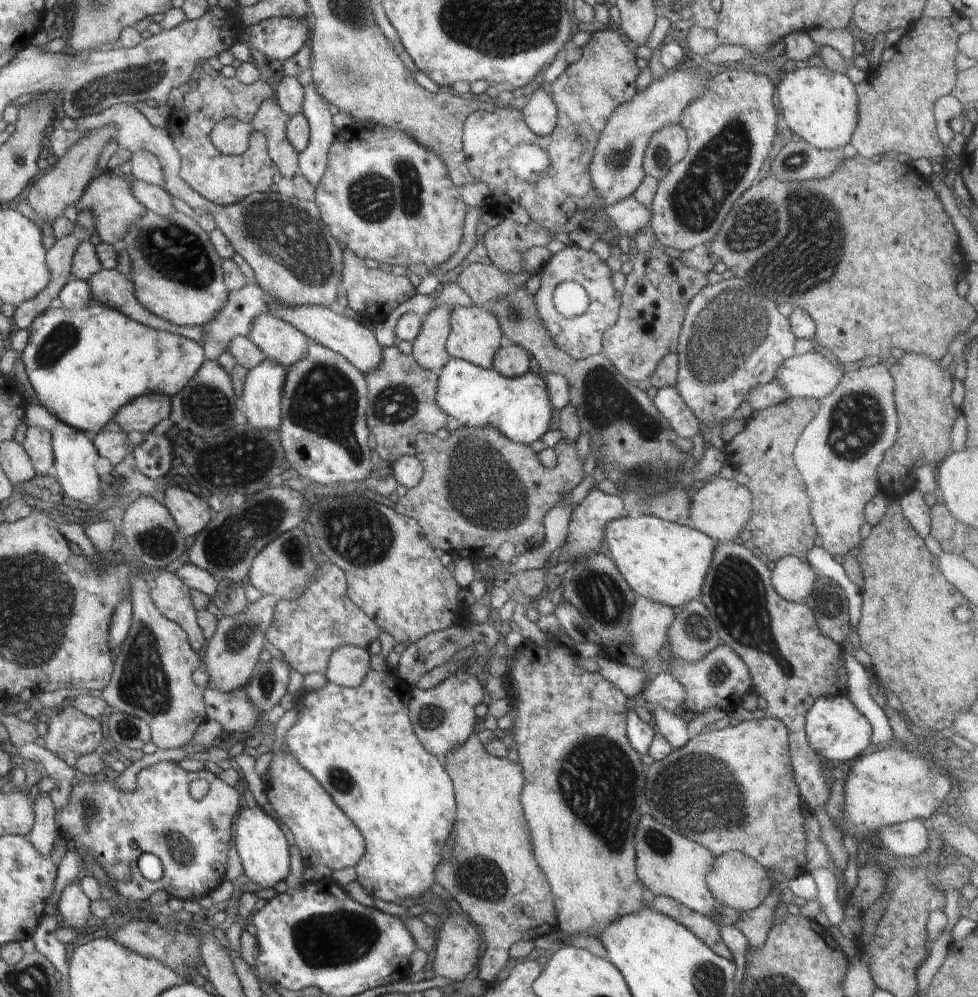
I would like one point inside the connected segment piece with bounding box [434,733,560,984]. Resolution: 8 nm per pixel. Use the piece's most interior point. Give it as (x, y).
(491, 873)

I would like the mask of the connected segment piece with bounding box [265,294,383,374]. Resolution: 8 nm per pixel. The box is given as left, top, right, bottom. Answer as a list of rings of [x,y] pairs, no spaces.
[[[265,294],[265,299],[268,302],[269,309],[268,313],[277,316],[279,319],[286,321],[288,324],[294,325],[300,332],[303,332],[308,340],[316,341],[326,348],[341,354],[346,358],[350,364],[353,364],[361,373],[366,374],[369,370],[376,368],[381,361],[381,352],[383,347],[380,346],[379,342],[372,331],[362,326],[361,321],[355,321],[349,317],[339,314],[335,308],[328,308],[322,305],[287,305],[281,303],[278,299],[268,298]]]

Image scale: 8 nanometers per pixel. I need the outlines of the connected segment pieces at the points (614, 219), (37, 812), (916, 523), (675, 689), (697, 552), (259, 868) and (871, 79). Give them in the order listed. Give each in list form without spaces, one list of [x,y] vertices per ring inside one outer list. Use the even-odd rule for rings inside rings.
[[[632,197],[621,200],[604,209],[606,220],[618,235],[628,234],[631,238],[651,221],[651,210]]]
[[[34,792],[34,804],[33,804],[33,813],[35,816],[35,821],[33,824],[33,827],[31,828],[31,831],[29,832],[29,841],[33,844],[33,846],[39,851],[39,853],[43,857],[50,857],[51,852],[53,851],[53,848],[55,847],[55,842],[57,841],[57,837],[59,836],[57,832],[57,824],[55,820],[55,809],[52,804],[52,800],[48,796],[48,794],[42,794],[42,796],[38,796],[38,798],[35,796],[37,795]]]
[[[912,487],[899,498],[903,515],[912,528],[923,538],[931,534],[931,510],[924,501],[923,494]]]
[[[661,673],[654,678],[643,690],[638,701],[642,704],[658,704],[670,712],[678,712],[682,709],[682,703],[685,702],[684,685],[670,673]]]
[[[646,514],[636,518],[626,515],[608,521],[603,538],[613,563],[636,596],[642,595],[673,609],[680,609],[691,600],[700,598],[701,586],[717,543],[691,525],[679,525]]]
[[[242,806],[234,824],[233,843],[241,860],[243,873],[252,882],[269,888],[272,892],[273,886],[288,876],[290,872],[288,841],[282,828],[260,806],[252,808]]]
[[[922,17],[906,30],[902,40],[894,46],[896,51],[894,56],[887,62],[881,61],[879,70],[868,70],[866,79],[855,84],[855,91],[860,98],[859,119],[851,143],[859,155],[870,159],[874,155],[874,150],[882,154],[893,151],[898,156],[907,154],[912,159],[932,160],[948,153],[938,136],[933,108],[940,97],[950,95],[955,87],[958,72],[955,60],[959,53],[957,45],[959,34],[952,28],[949,19]]]

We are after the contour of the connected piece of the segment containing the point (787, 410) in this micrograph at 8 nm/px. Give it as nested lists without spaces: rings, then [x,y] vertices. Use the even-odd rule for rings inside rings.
[[[792,397],[782,404],[752,411],[746,418],[745,429],[725,443],[724,453],[752,452],[744,454],[744,460],[748,458],[750,466],[740,468],[744,474],[750,476],[748,488],[754,506],[744,529],[752,532],[754,544],[764,554],[765,560],[776,562],[783,556],[794,555],[806,561],[807,552],[814,546],[817,530],[811,515],[811,498],[808,498],[800,472],[794,466],[792,450],[798,442],[802,428],[816,416],[818,409],[819,399]],[[776,496],[778,496],[778,518],[776,518]]]

